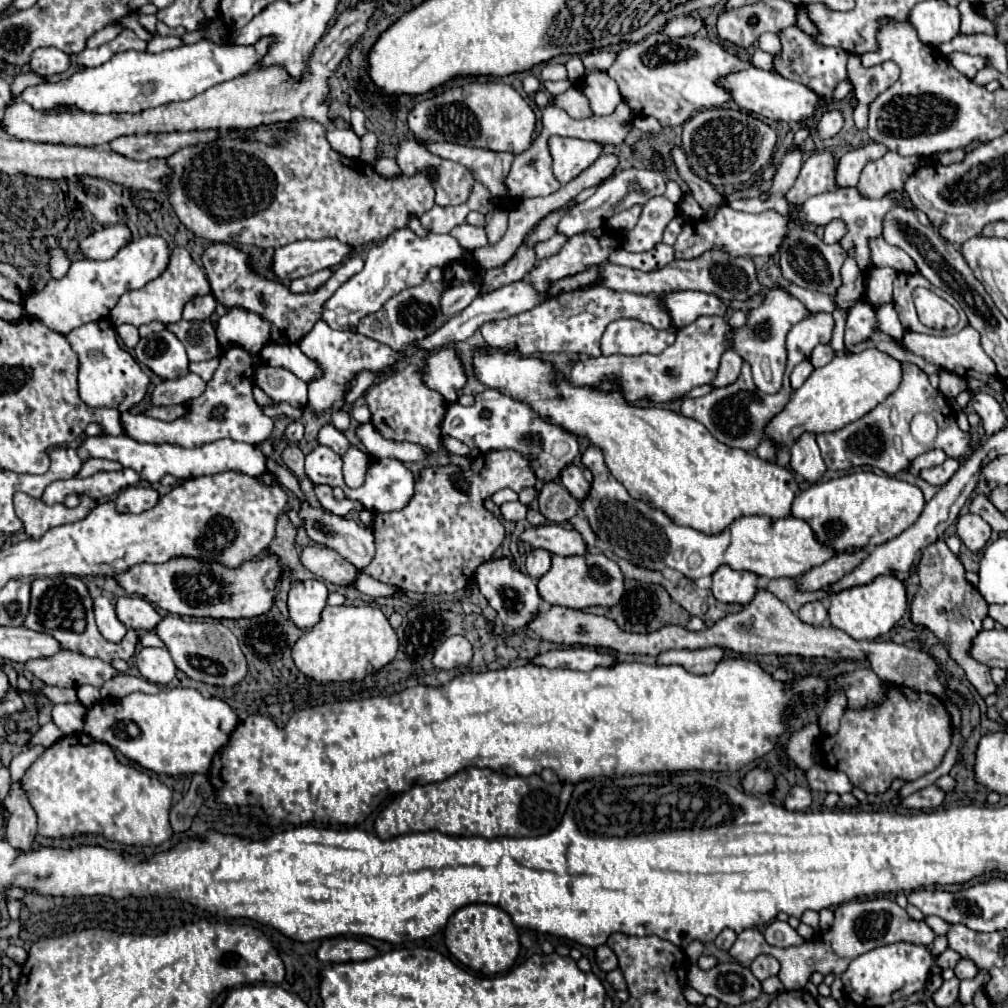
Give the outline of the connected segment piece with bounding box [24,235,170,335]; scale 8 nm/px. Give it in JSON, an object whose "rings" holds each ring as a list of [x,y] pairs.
{"rings":[[[148,235],[148,237],[134,239],[126,247],[122,247],[118,255],[112,259],[74,261],[70,265],[70,271],[62,279],[50,279],[42,291],[30,295],[24,305],[24,311],[30,317],[42,321],[46,327],[66,335],[88,321],[106,319],[122,293],[140,289],[148,281],[156,279],[166,269],[168,259],[170,259],[170,247],[162,237]]]}

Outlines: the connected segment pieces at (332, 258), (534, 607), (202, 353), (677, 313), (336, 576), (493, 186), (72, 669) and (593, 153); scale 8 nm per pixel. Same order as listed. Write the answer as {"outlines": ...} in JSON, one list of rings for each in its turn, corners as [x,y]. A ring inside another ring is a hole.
{"outlines":[[[[320,239],[320,241],[294,241],[284,247],[274,249],[270,271],[278,279],[298,279],[312,275],[314,271],[340,265],[348,259],[352,247],[340,243],[338,239]]],[[[492,557],[490,561],[478,565],[478,571],[474,571],[474,583],[478,585],[480,593],[488,599],[488,603],[496,609],[502,625],[510,627],[512,631],[520,631],[540,609],[542,599],[538,595],[536,581],[530,579],[526,573],[514,569],[508,557]]],[[[178,321],[166,327],[188,351],[190,361],[208,361],[220,357],[220,345],[210,321]]],[[[672,291],[658,295],[658,299],[662,299],[662,305],[666,307],[666,311],[670,311],[672,327],[676,329],[688,327],[702,315],[724,317],[728,313],[728,307],[716,295],[702,291]]],[[[310,545],[302,549],[302,565],[310,569],[316,577],[322,577],[334,585],[354,585],[358,569],[340,557],[336,551],[324,545]]],[[[426,143],[430,153],[452,159],[460,165],[464,165],[476,181],[486,185],[498,203],[504,197],[504,179],[510,171],[510,165],[514,161],[514,155],[508,151],[486,151],[480,147],[462,147],[456,143]]],[[[58,651],[50,659],[30,659],[26,669],[42,683],[62,688],[80,687],[84,683],[102,687],[108,679],[120,675],[110,663],[74,651]]],[[[552,135],[548,139],[548,147],[552,155],[552,169],[560,183],[568,183],[574,177],[578,177],[604,151],[602,143],[590,143],[586,139],[560,135]]]]}

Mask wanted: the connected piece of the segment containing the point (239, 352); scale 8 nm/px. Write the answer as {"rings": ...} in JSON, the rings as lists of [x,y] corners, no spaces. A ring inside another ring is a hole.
{"rings":[[[240,347],[226,349],[224,355],[220,357],[218,371],[214,373],[212,381],[208,381],[208,385],[206,385],[206,391],[198,399],[192,399],[186,403],[186,407],[188,407],[186,417],[166,423],[160,419],[150,419],[144,415],[134,415],[134,413],[124,411],[120,415],[122,427],[124,427],[126,435],[130,435],[132,439],[138,439],[138,443],[174,443],[178,447],[200,447],[202,443],[212,443],[212,441],[228,437],[234,441],[260,445],[264,439],[270,437],[274,421],[260,411],[258,403],[252,397],[254,373],[256,373],[258,365],[260,365],[258,355],[250,355],[248,351],[244,351]],[[216,407],[224,407],[226,411],[220,417],[214,417],[212,411]]]}

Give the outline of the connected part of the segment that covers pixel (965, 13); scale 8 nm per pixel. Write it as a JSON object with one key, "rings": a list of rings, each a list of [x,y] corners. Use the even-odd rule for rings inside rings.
{"rings":[[[962,1],[958,5],[958,9],[960,9],[960,15],[962,15],[962,23],[960,23],[962,35],[974,35],[974,33],[994,35],[994,23],[990,23],[990,19],[986,19],[986,17],[978,15],[968,1]]]}

